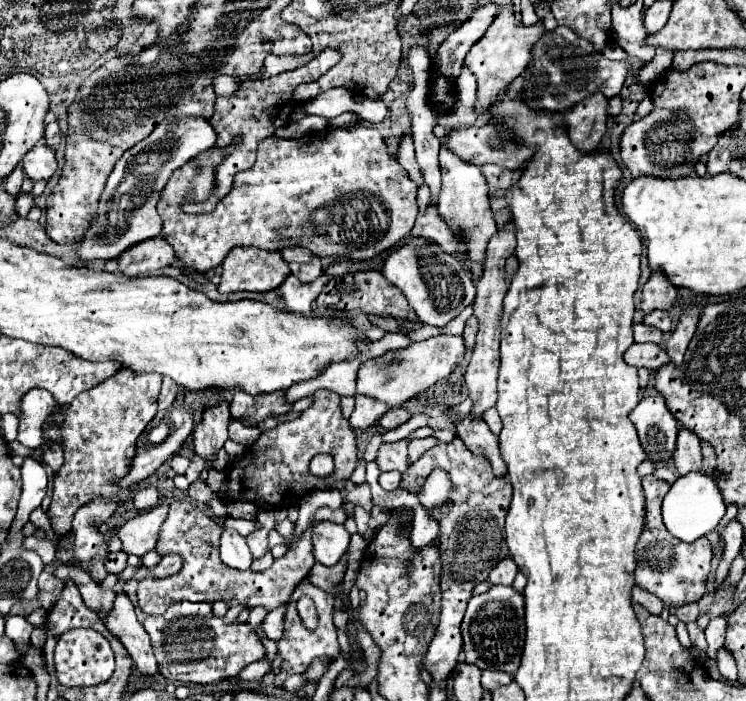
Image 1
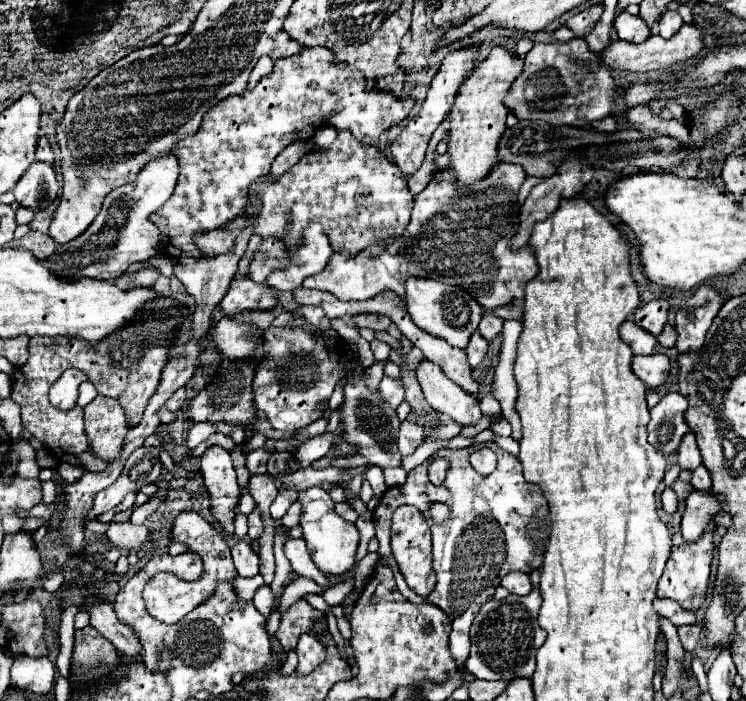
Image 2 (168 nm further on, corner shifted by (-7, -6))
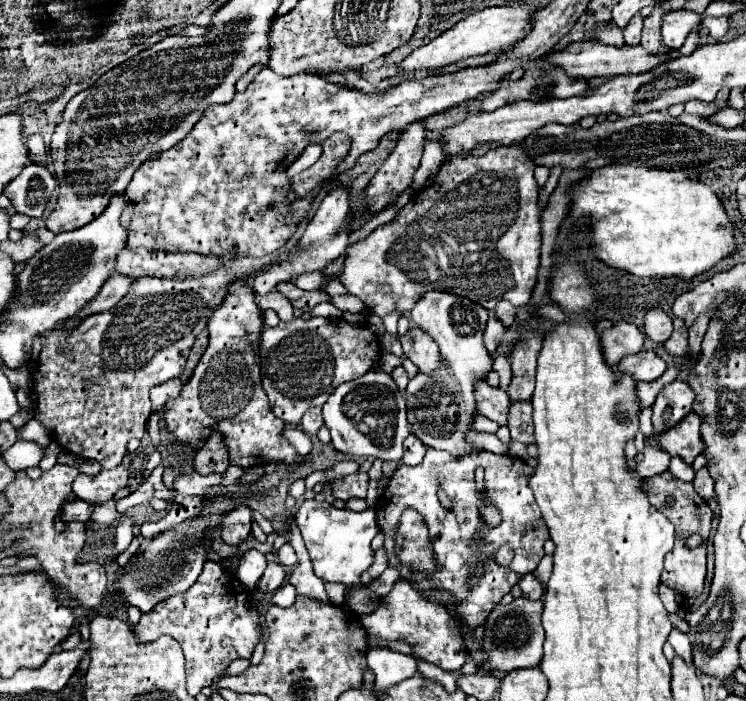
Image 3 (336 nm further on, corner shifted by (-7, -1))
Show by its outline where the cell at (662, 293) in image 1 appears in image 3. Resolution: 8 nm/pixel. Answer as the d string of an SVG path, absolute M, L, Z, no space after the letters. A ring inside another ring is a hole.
M650 309L646 315L644 331L652 341L664 343L672 335L672 319L662 309Z

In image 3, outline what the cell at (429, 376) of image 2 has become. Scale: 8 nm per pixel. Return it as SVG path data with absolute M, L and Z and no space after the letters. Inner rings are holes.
M420 327L408 329L408 333L400 337L400 343L404 347L404 355L412 363L416 363L422 373L428 373L430 375L434 369L440 367L440 351L438 351L438 345Z

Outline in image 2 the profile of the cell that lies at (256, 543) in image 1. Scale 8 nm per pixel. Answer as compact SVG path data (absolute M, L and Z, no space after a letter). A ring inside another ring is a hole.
M266 526L264 534L258 538L260 546L260 574L266 584L272 584L274 578L274 528Z

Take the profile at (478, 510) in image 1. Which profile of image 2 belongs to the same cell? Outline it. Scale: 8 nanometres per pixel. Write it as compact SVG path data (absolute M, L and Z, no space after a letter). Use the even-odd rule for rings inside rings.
M494 442L478 444L476 450L478 448L490 448L498 456L498 466L490 476L482 476L470 466L470 460L468 460L470 448L442 450L442 458L446 458L450 466L448 466L446 478L440 486L434 486L428 480L428 468L436 458L440 458L440 454L438 454L438 456L430 456L424 464L410 470L406 484L388 488L384 492L384 496L380 498L380 504L374 510L376 538L380 540L378 554L384 556L390 566L394 566L396 586L400 584L402 572L400 572L400 568L392 556L392 548L390 548L392 514L398 506L412 504L428 518L428 524L432 530L432 570L436 574L436 588L426 598L428 598L428 602L436 604L446 614L450 614L452 632L450 632L448 648L458 666L464 666L464 662L468 660L468 650L470 650L468 630L474 620L474 614L480 610L480 606L486 600L490 600L494 596L494 588L500 584L500 578L512 570L530 572L540 566L540 552L532 544L532 540L526 538L524 528L534 514L538 514L544 522L548 520L546 518L548 516L546 498L544 498L540 486L524 480L520 460L516 456L512 456L510 452L498 448ZM430 502L444 502L450 506L452 514L444 524L436 526L430 520L430 514L428 514Z

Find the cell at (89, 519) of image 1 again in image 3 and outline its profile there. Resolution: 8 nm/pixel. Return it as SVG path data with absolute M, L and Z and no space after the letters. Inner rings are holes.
M119 465L116 469L102 471L96 477L79 473L72 484L74 494L85 501L100 505L112 499L112 495L122 489L129 480L129 471Z

